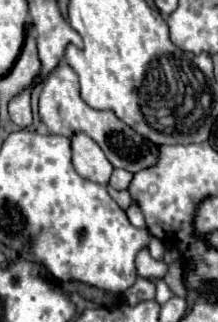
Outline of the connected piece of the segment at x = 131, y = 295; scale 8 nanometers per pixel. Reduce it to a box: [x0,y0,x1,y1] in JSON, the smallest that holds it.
[126,277,154,305]

